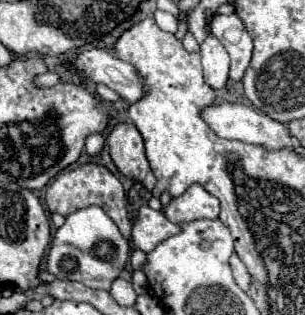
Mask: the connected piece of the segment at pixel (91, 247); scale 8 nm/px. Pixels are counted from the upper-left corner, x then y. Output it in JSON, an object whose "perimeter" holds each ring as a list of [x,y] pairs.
{"perimeter":[[[91,206],[67,216],[65,224],[57,230],[49,248],[47,270],[61,280],[77,280],[89,288],[109,290],[113,280],[119,278],[123,266],[127,264],[129,252],[131,244],[123,238],[117,224],[101,208]]]}

